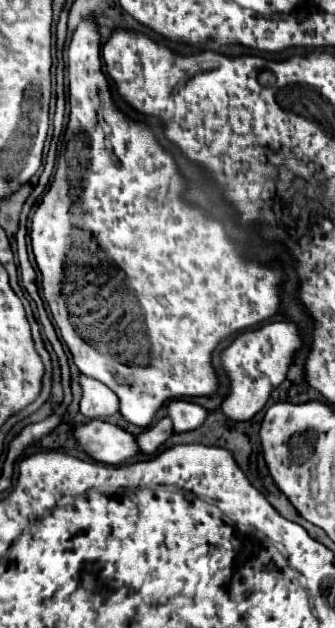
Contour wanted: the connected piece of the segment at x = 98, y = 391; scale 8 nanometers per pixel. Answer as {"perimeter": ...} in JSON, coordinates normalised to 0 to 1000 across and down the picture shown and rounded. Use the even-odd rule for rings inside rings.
{"perimeter":[[[242,599],[242,618],[248,618],[242,659],[254,666],[284,669],[355,659],[355,634],[307,608],[290,608],[284,602],[266,599]]]}

